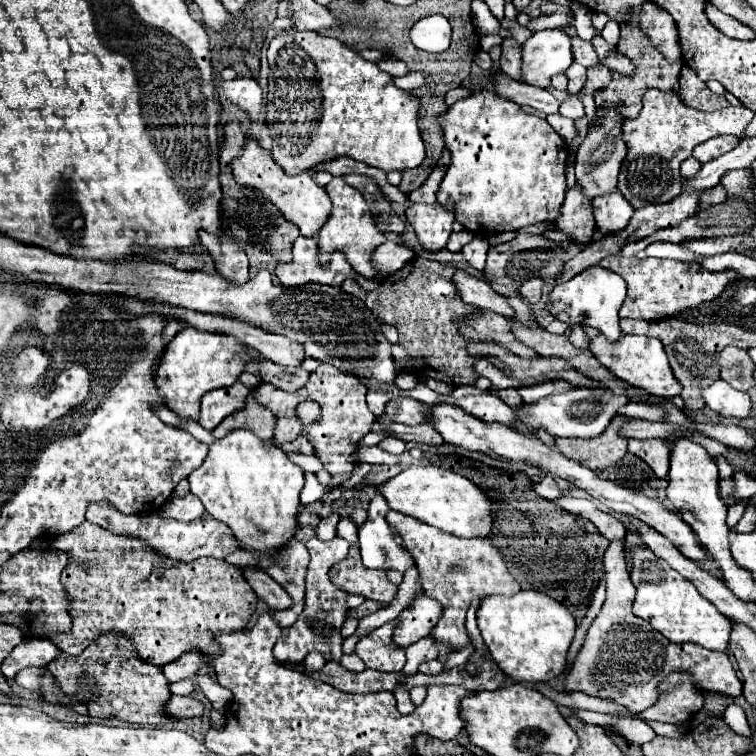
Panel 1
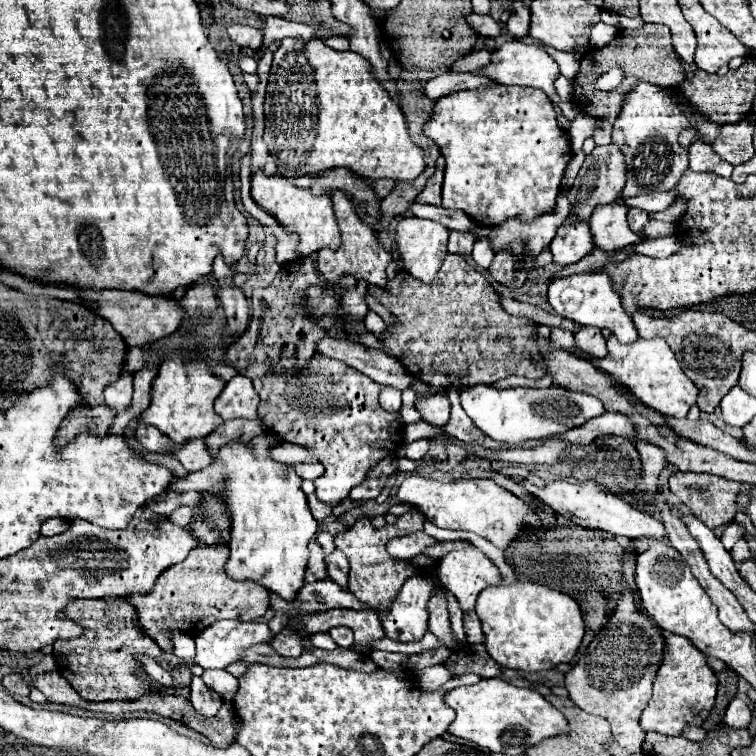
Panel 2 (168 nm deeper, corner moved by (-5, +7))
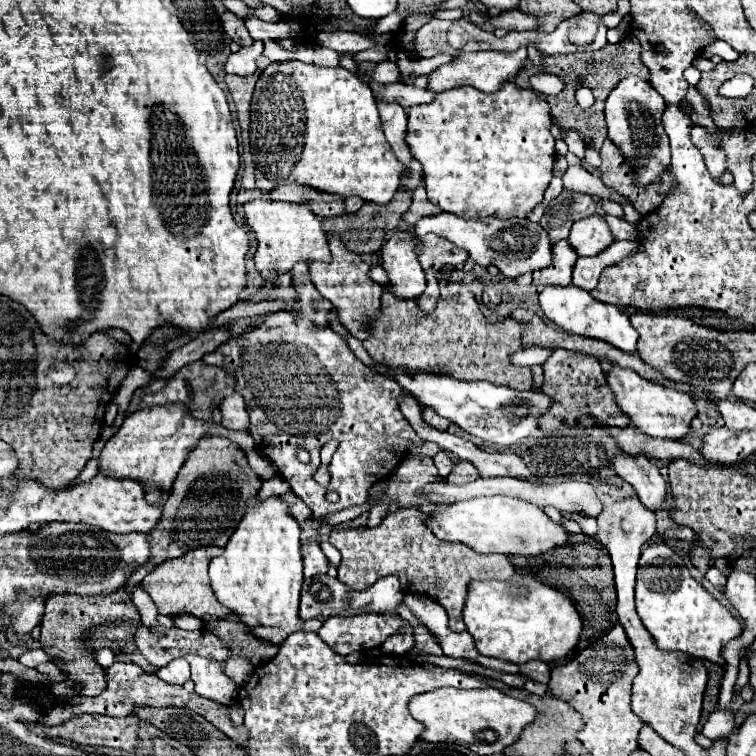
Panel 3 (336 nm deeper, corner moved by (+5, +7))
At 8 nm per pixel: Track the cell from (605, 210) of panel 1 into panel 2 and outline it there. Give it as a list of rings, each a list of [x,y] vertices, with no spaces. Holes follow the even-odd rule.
[[[606,204],[594,208],[590,216],[590,232],[594,238],[594,246],[600,250],[620,250],[628,244],[636,244],[640,236],[636,236],[626,222],[628,206],[624,204]]]

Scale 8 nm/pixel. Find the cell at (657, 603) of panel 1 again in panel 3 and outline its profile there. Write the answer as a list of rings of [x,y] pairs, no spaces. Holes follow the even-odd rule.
[[[662,542],[642,550],[636,578],[636,610],[658,648],[680,650],[720,666],[726,666],[722,658],[726,644],[742,634],[738,620],[692,578],[686,560]]]

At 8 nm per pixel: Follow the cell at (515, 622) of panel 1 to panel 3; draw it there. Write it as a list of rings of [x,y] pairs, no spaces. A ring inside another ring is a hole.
[[[514,574],[506,582],[470,582],[464,606],[464,624],[482,656],[514,664],[526,664],[530,660],[554,662],[566,658],[578,644],[582,632],[582,620],[570,598],[532,576],[522,574]]]

